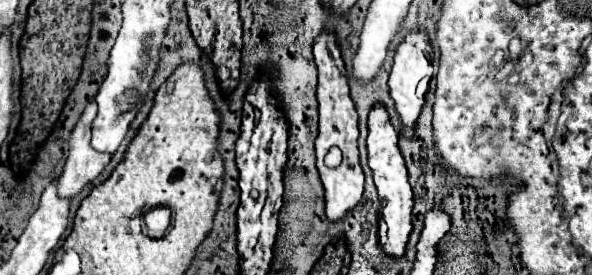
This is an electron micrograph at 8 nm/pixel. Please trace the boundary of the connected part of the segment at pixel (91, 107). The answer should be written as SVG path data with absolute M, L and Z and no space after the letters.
M90 99L82 117L78 119L72 135L70 135L70 149L64 171L58 179L58 195L60 197L74 197L88 185L92 179L100 175L100 171L108 165L110 155L92 149L92 121L96 119L96 101Z

